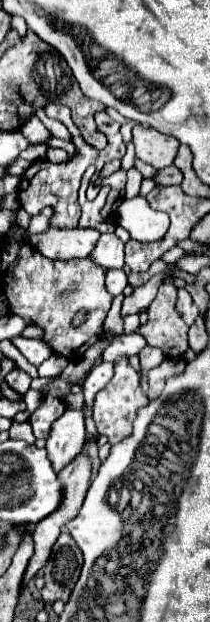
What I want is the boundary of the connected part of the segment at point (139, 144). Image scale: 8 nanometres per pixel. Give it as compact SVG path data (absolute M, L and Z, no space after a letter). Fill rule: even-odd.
M136 125L132 129L132 143L136 145L136 157L152 165L154 169L164 169L172 165L180 145L178 139L154 129L144 129L142 125Z

